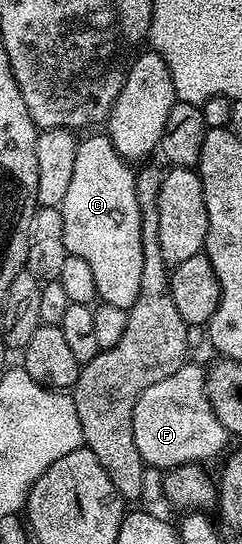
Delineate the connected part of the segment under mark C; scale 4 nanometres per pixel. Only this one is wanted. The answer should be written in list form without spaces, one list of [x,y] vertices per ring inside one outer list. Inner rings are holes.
[[[91,133],[88,139],[79,139],[77,149],[77,161],[73,164],[73,177],[69,180],[69,190],[65,192],[65,201],[62,205],[62,215],[64,221],[64,248],[68,255],[82,257],[93,269],[93,278],[97,280],[97,296],[102,302],[118,307],[131,307],[133,301],[137,301],[137,293],[141,289],[141,213],[137,209],[137,193],[135,192],[135,171],[132,164],[117,153],[117,149],[111,144],[110,139],[103,133]]]

